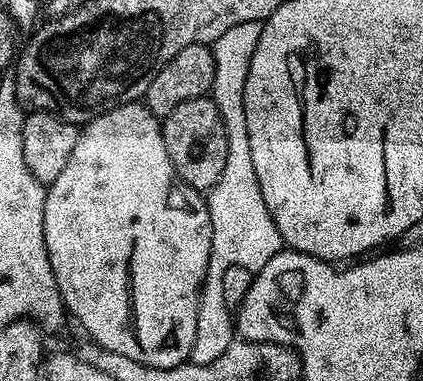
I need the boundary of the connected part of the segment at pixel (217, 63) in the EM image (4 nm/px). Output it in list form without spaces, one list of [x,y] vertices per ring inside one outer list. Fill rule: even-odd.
[[[262,23],[232,25],[224,37],[212,44],[212,98],[216,109],[220,109],[220,117],[228,133],[228,161],[224,161],[224,173],[220,173],[220,181],[216,181],[216,185],[205,196],[212,225],[212,249],[196,313],[196,341],[189,357],[189,362],[196,365],[208,365],[208,361],[220,357],[218,351],[224,353],[224,349],[236,342],[236,323],[231,308],[224,301],[224,269],[240,265],[240,269],[257,273],[284,247],[280,229],[276,229],[276,221],[272,221],[272,213],[268,213],[268,205],[264,205],[264,193],[260,193],[256,169],[252,169],[252,148],[248,146],[248,129],[244,121],[244,81],[248,77],[248,65],[252,65],[252,53],[261,32]]]

